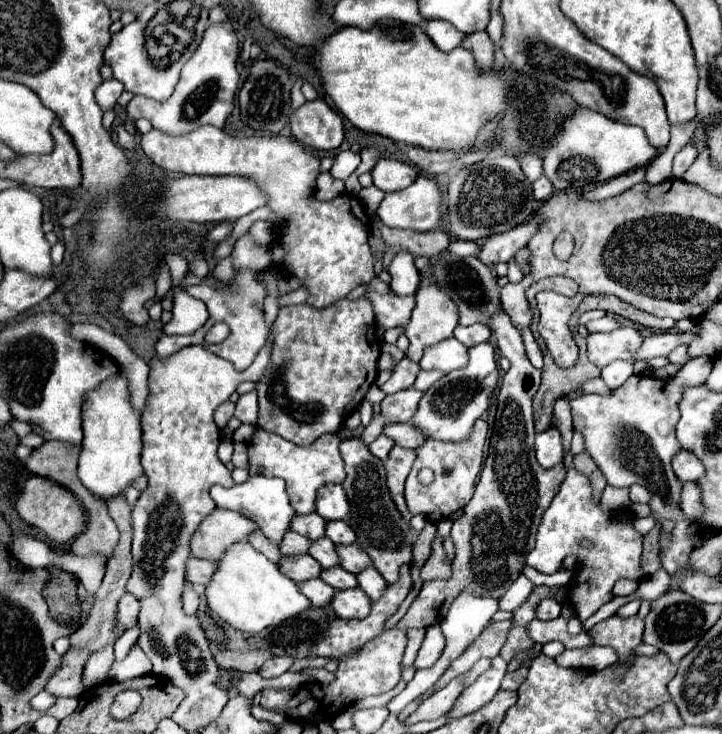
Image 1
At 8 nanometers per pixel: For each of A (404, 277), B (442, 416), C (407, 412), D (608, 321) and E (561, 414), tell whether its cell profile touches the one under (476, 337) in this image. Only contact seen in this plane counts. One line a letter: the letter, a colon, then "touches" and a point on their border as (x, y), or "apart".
A: apart
B: touches (478, 343)
C: apart
D: apart
E: apart

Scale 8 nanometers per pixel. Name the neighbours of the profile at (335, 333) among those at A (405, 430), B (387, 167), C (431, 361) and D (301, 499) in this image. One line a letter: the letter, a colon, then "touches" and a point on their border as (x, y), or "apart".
A: apart
B: apart
C: apart
D: touches (295, 442)

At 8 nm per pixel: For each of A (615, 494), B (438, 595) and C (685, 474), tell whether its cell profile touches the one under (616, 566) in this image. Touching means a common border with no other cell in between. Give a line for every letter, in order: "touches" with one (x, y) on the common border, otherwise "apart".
A: touches (609, 509)
B: touches (542, 515)
C: apart

